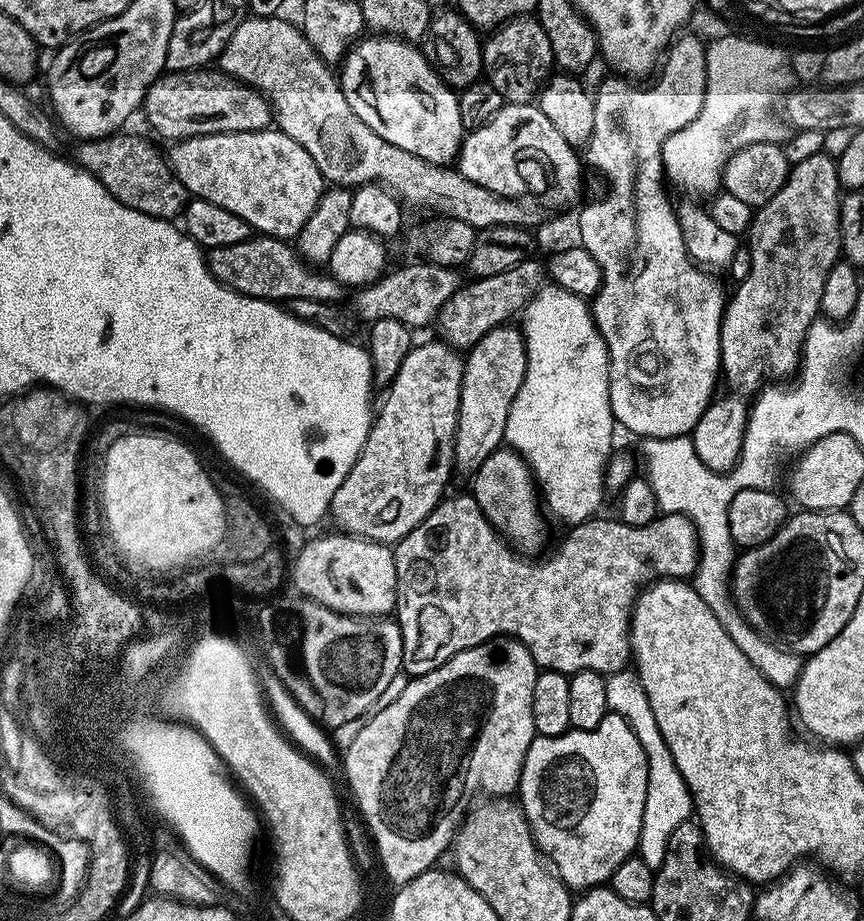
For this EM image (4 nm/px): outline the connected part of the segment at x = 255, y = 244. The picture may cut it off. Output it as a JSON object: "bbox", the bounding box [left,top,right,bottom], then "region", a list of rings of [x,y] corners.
{"bbox":[206,234,346,302],"region":[[[253,234],[246,242],[238,242],[234,246],[218,246],[209,248],[206,252],[208,273],[222,286],[234,290],[243,296],[253,296],[259,300],[271,300],[273,302],[287,302],[294,298],[314,298],[329,302],[339,301],[340,295],[346,292],[345,285],[338,281],[327,271],[317,270],[309,264],[289,241],[280,240],[277,236],[261,236]]]}

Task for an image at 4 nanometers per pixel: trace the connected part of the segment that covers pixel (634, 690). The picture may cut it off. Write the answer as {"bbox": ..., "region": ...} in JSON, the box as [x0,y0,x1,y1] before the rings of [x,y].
{"bbox":[606,668,693,870],"region":[[[627,668],[611,673],[606,678],[606,682],[609,709],[618,713],[620,717],[626,718],[648,759],[646,810],[642,810],[638,855],[644,859],[646,866],[655,870],[662,866],[662,858],[666,858],[666,846],[670,842],[670,834],[674,834],[674,830],[678,830],[678,826],[682,826],[682,822],[686,822],[693,815],[692,795],[682,774],[676,769],[670,748],[658,728],[654,710],[650,707],[650,700],[646,695],[645,687],[642,686],[640,676],[633,669]]]}

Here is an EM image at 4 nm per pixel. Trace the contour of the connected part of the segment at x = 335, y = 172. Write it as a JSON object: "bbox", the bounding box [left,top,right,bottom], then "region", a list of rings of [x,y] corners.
{"bbox":[218,16,540,230],"region":[[[248,16],[241,19],[220,52],[218,66],[267,97],[277,129],[310,154],[329,185],[357,188],[363,184],[382,184],[405,205],[433,208],[441,212],[441,217],[461,220],[475,230],[494,226],[532,230],[540,224],[539,207],[531,208],[520,198],[494,194],[486,190],[486,186],[467,180],[455,167],[431,164],[418,158],[418,154],[410,154],[410,150],[386,142],[386,138],[378,138],[351,109],[331,65],[318,57],[297,25],[281,18]]]}

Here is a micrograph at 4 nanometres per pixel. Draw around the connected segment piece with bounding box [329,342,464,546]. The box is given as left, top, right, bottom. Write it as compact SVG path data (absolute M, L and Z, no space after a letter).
M417 343L408 351L401 368L398 370L398 374L392 379L391 384L387 385L386 392L388 392L388 397L385 398L381 408L379 405L377 414L373 419L372 428L368 432L367 440L363 444L359 458L352 464L350 473L342 480L342 485L338 486L338 489L334 492L329 508L329 517L331 520L334 520L336 525L341 527L339 528L341 531L349 535L361 536L364 539L378 541L389 546L399 543L402 537L420 525L432 513L447 491L445 488L448 484L450 474L453 475L455 465L453 440L456 437L458 402L460 401L462 378L464 377L464 356L457 349L450 347L446 343L435 343Z

